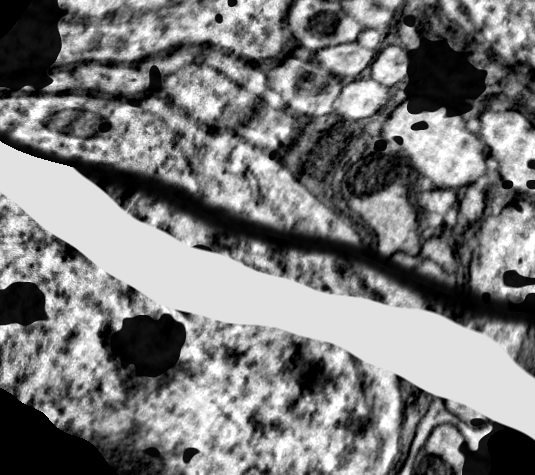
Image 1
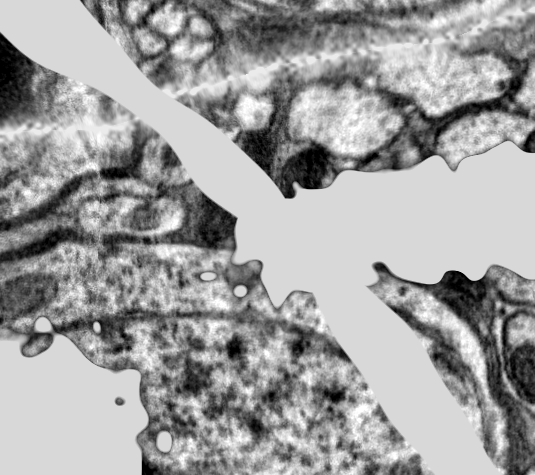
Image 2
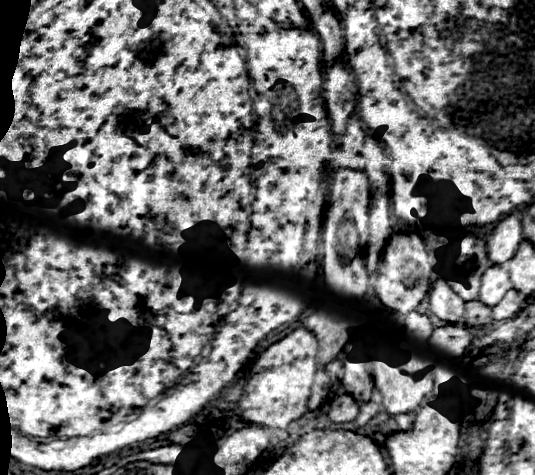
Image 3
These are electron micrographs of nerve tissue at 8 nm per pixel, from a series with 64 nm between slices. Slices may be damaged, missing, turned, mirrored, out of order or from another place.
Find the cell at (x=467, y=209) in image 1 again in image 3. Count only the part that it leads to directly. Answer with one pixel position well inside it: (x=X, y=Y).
(x=345, y=409)

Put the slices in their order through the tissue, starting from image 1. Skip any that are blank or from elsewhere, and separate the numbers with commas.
1, 2, 3

